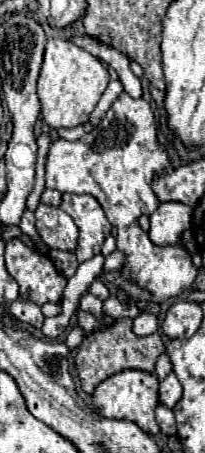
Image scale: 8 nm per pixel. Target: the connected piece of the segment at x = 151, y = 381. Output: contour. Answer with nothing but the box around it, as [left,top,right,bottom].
[91,352,173,436]

